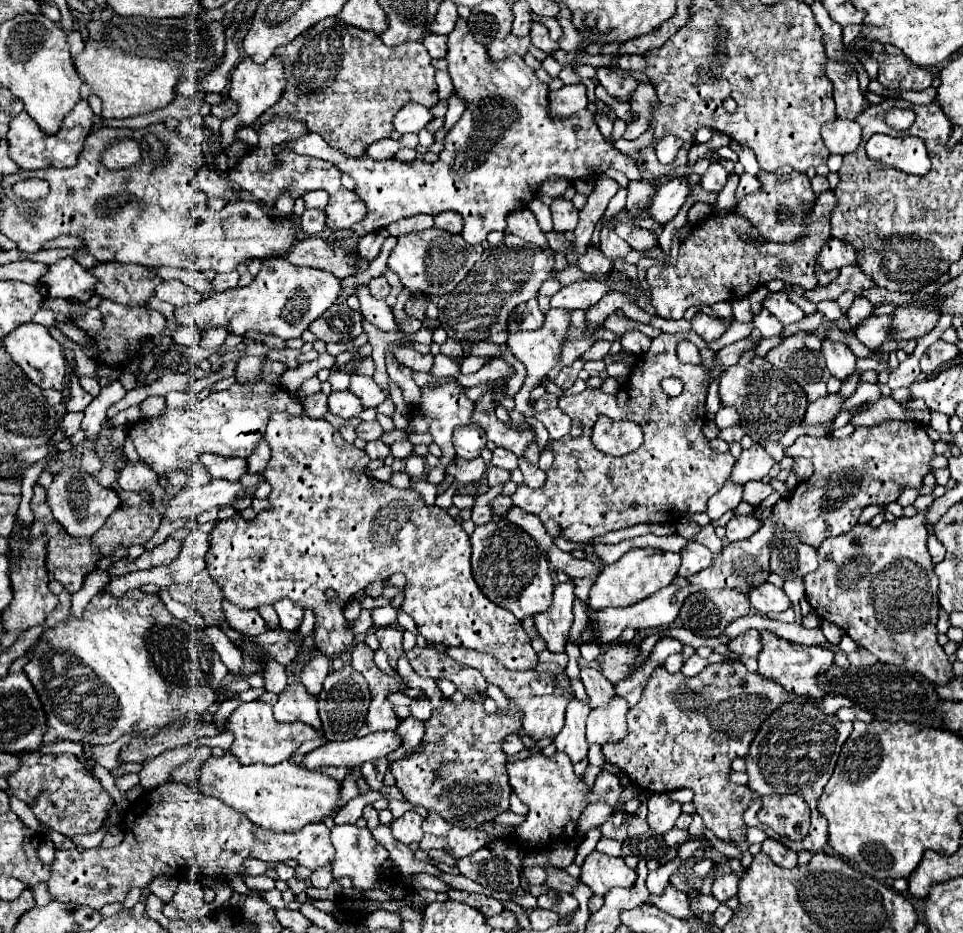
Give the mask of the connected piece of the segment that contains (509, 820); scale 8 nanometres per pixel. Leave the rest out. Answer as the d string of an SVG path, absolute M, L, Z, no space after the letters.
M503 812L495 818L497 823L511 826L520 825L524 820L525 816L516 814L514 812Z

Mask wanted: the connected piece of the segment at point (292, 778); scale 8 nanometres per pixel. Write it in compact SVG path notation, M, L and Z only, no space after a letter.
M230 752L220 758L210 756L202 762L192 786L206 796L222 800L236 812L248 816L250 822L272 832L298 832L298 828L304 828L310 822L322 822L322 818L330 816L334 810L342 790L330 776L302 768L294 758L274 766L262 763L242 766Z

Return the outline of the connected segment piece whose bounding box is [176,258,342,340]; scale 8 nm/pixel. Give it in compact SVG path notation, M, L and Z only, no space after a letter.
M272 258L262 264L260 274L252 280L250 286L214 294L196 306L176 308L176 318L186 326L206 326L206 328L224 326L230 334L240 334L240 336L244 336L250 330L256 330L262 334L280 336L282 340L290 340L290 338L300 338L302 332L308 330L308 326L336 302L340 290L342 290L340 280L336 276L330 276L330 272L318 272L316 268L298 268L282 258Z

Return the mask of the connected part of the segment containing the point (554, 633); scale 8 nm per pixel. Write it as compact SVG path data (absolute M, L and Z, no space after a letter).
M568 580L556 586L554 604L546 612L542 612L542 616L534 616L536 630L540 638L544 638L546 648L552 654L564 652L568 630L572 626L572 602L574 602L574 582Z

